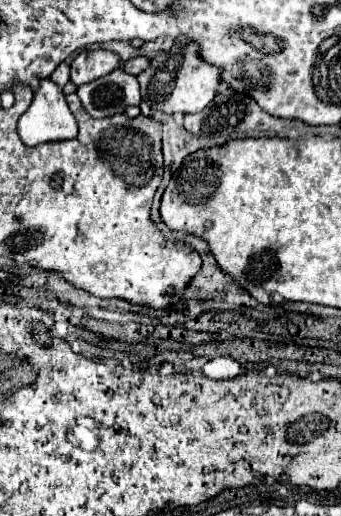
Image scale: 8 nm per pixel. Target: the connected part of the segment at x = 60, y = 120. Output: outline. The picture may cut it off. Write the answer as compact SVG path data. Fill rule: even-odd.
M50 78L40 80L38 92L34 92L34 100L32 100L30 108L18 120L18 134L20 134L20 138L22 138L22 142L26 146L36 146L36 144L42 144L42 142L76 138L76 134L78 134L76 118L74 118L74 114L70 112L68 104L66 104L62 88L54 80L50 80Z

